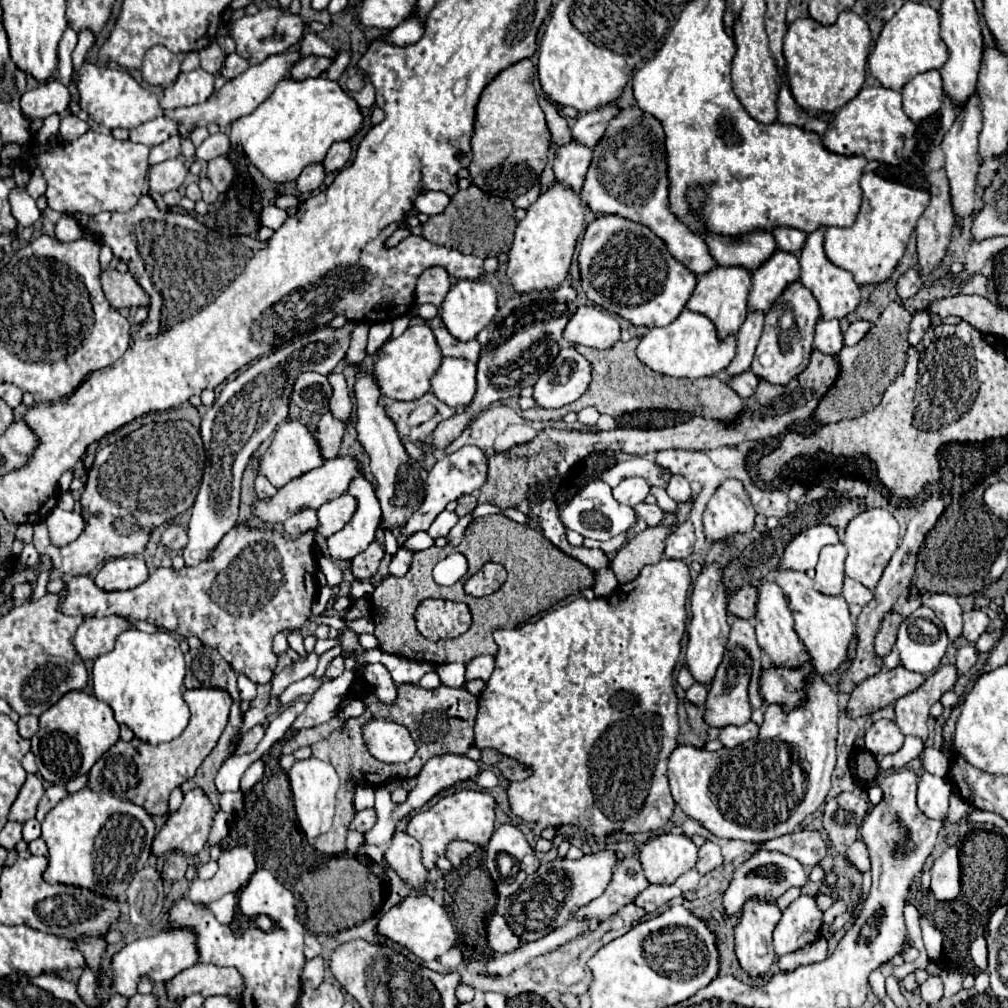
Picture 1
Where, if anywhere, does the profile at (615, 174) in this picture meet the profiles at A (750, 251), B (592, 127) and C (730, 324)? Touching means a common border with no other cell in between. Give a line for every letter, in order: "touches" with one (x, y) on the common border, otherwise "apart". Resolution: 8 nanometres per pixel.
A: touches (708, 250)
B: touches (606, 128)
C: touches (706, 271)

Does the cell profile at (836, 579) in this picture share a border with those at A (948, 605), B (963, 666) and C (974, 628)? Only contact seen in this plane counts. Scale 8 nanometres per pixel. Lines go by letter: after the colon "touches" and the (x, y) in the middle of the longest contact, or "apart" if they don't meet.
A: apart
B: apart
C: apart

